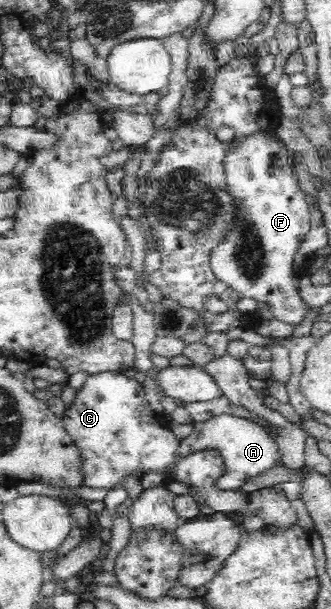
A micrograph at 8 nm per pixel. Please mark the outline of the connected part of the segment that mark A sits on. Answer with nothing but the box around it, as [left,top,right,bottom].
[180,413,277,491]

